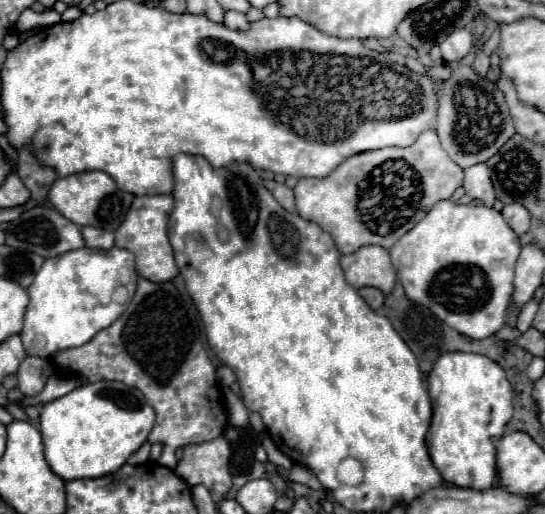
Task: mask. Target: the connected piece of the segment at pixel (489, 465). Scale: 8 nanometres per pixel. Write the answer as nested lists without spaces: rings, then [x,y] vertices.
[[[443,353],[443,357],[439,357],[433,371],[429,373],[427,383],[433,403],[433,417],[425,441],[433,465],[449,485],[479,491],[491,489],[495,479],[495,441],[503,437],[505,425],[513,417],[513,391],[503,369],[489,357],[479,357],[475,353]]]

